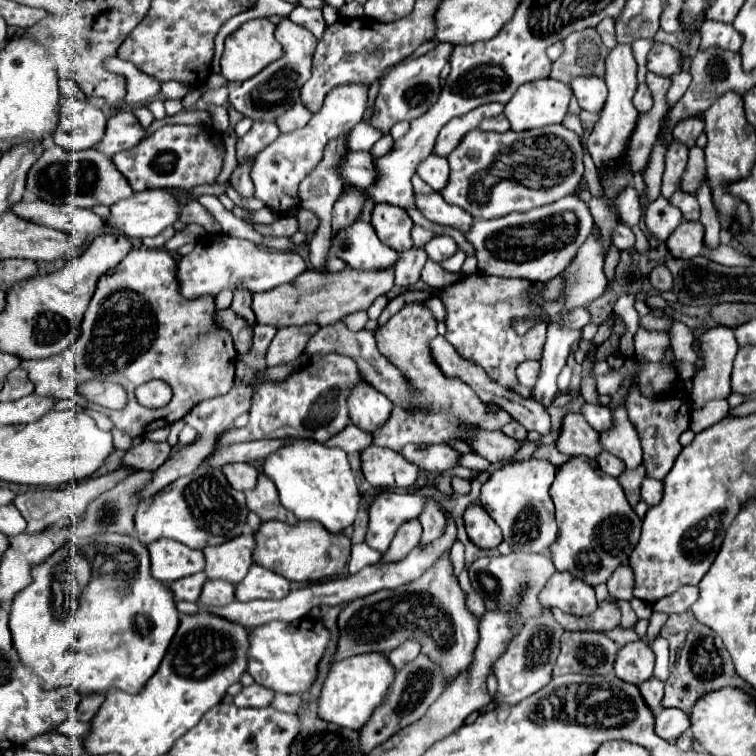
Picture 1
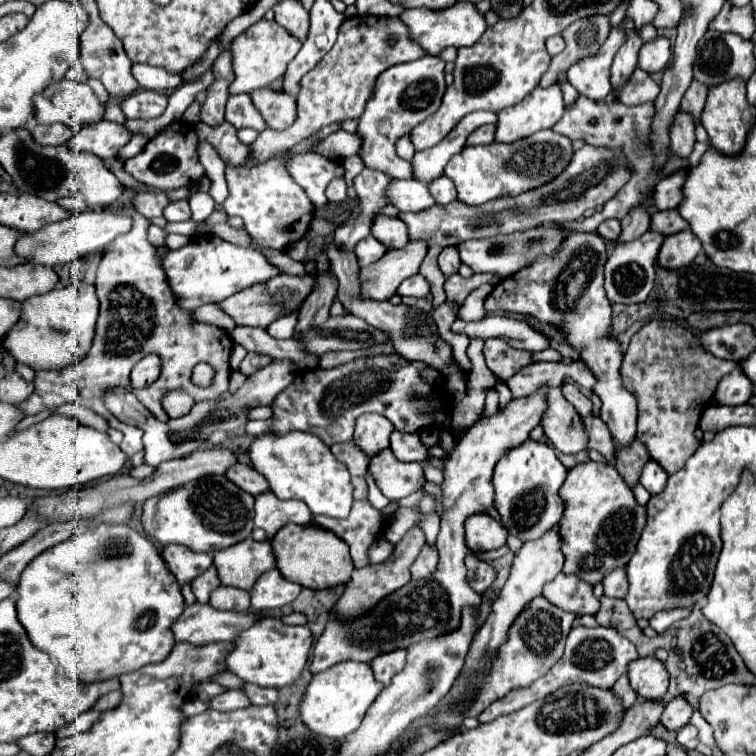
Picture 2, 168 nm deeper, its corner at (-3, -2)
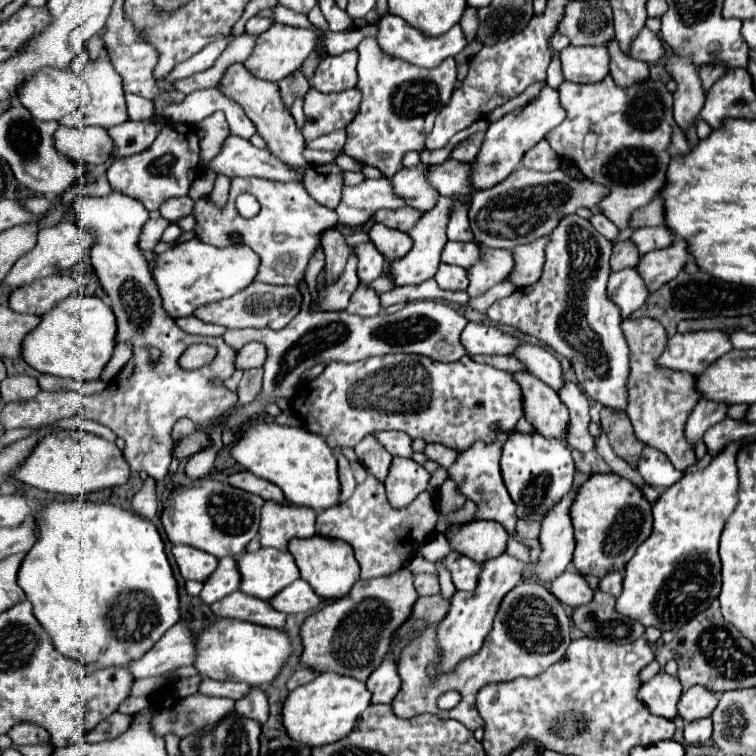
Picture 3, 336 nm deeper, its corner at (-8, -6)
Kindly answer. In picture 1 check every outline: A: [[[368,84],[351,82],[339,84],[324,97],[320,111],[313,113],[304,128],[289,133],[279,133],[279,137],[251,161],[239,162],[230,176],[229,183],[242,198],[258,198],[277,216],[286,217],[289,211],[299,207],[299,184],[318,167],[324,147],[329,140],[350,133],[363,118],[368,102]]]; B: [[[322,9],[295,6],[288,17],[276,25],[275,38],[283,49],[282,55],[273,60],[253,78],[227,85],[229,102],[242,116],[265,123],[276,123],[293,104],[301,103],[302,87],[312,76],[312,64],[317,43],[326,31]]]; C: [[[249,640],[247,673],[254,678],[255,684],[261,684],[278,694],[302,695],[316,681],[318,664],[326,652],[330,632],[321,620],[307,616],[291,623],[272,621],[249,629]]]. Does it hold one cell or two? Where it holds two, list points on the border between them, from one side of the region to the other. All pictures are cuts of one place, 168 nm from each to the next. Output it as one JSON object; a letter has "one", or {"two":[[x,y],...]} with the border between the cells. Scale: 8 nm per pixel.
{"A":{"two":[[252,160],[249,175],[255,196]]},"B":{"two":[[287,17],[294,23],[307,29],[319,40]]},"C":"one"}

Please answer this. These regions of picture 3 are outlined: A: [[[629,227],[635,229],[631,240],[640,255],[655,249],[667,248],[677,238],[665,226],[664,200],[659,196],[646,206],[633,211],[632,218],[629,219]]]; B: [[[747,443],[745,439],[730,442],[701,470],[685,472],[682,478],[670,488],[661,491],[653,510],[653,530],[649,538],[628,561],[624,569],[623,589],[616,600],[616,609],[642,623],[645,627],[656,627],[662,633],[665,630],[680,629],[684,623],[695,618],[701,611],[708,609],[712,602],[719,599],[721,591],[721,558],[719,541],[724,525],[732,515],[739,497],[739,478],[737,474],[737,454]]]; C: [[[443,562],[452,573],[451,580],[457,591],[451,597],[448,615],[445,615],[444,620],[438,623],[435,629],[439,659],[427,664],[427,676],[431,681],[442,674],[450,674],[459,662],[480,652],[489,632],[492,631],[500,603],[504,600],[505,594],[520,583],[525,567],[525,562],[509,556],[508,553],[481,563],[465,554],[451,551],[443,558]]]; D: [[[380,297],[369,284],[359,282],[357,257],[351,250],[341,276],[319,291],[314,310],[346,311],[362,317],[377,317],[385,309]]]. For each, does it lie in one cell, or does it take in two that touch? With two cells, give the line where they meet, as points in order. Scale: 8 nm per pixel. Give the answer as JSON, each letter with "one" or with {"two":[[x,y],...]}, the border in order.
{"A":{"two":[[664,225],[642,226],[635,229]]},"B":"one","C":{"two":[[483,563],[475,587],[471,590],[457,591]]},"D":{"two":[[359,282],[351,293],[345,310]]}}

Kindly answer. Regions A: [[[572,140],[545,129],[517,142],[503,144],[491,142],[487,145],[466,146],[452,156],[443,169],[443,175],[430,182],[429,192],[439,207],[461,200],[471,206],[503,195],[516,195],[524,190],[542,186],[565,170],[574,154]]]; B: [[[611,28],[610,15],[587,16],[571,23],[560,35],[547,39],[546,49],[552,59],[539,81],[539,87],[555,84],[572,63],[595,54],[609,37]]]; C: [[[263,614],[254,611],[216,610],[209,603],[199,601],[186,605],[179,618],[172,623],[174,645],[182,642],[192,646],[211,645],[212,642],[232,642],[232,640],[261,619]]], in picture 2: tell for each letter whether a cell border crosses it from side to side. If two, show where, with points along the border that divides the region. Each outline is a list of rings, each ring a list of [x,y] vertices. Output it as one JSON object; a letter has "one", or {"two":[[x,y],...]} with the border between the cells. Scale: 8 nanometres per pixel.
{"A":{"two":[[443,175],[448,177],[454,184],[457,198]]},"B":{"two":[[560,34],[565,44],[564,48],[552,56]]},"C":"one"}

